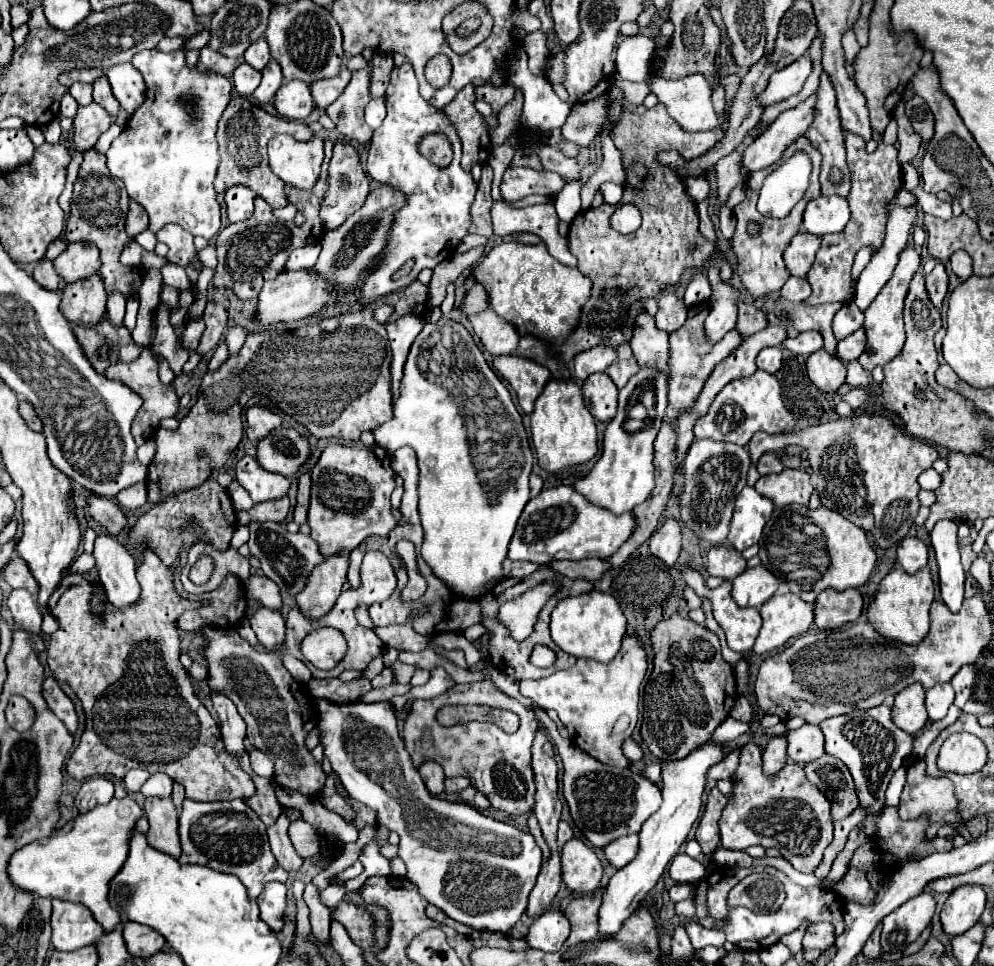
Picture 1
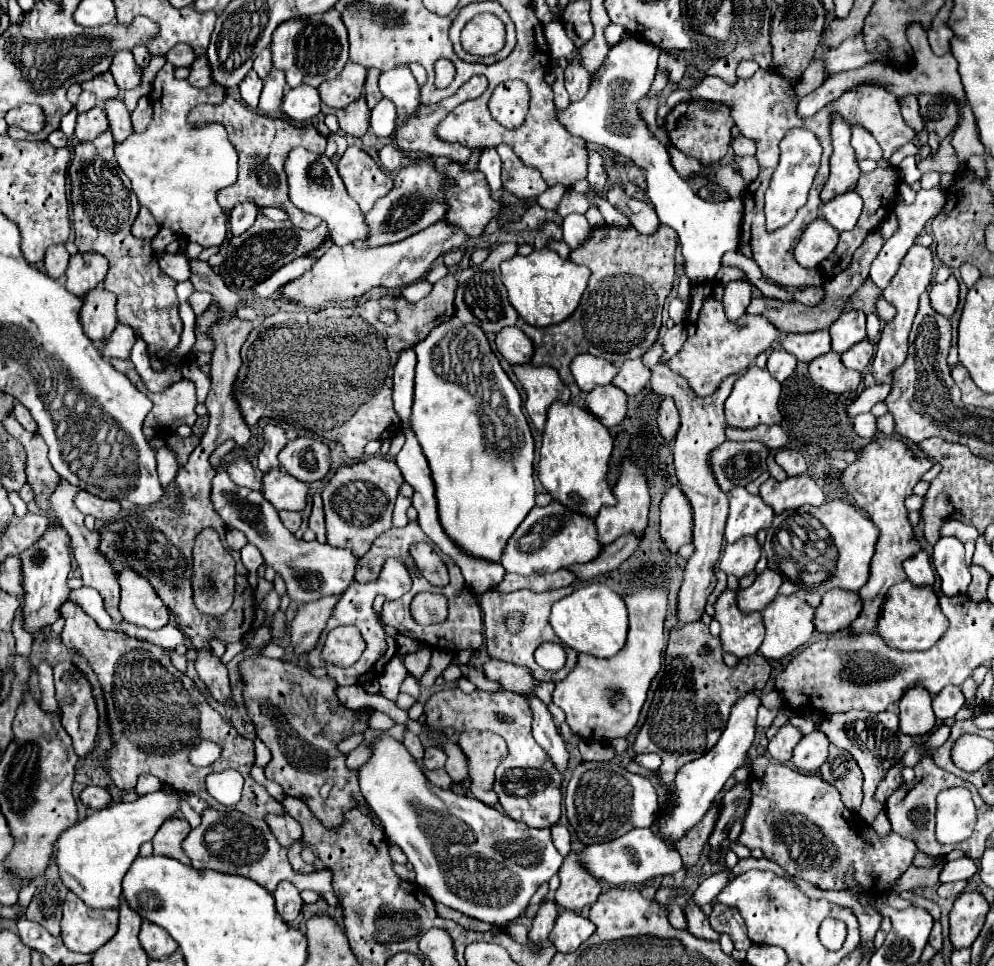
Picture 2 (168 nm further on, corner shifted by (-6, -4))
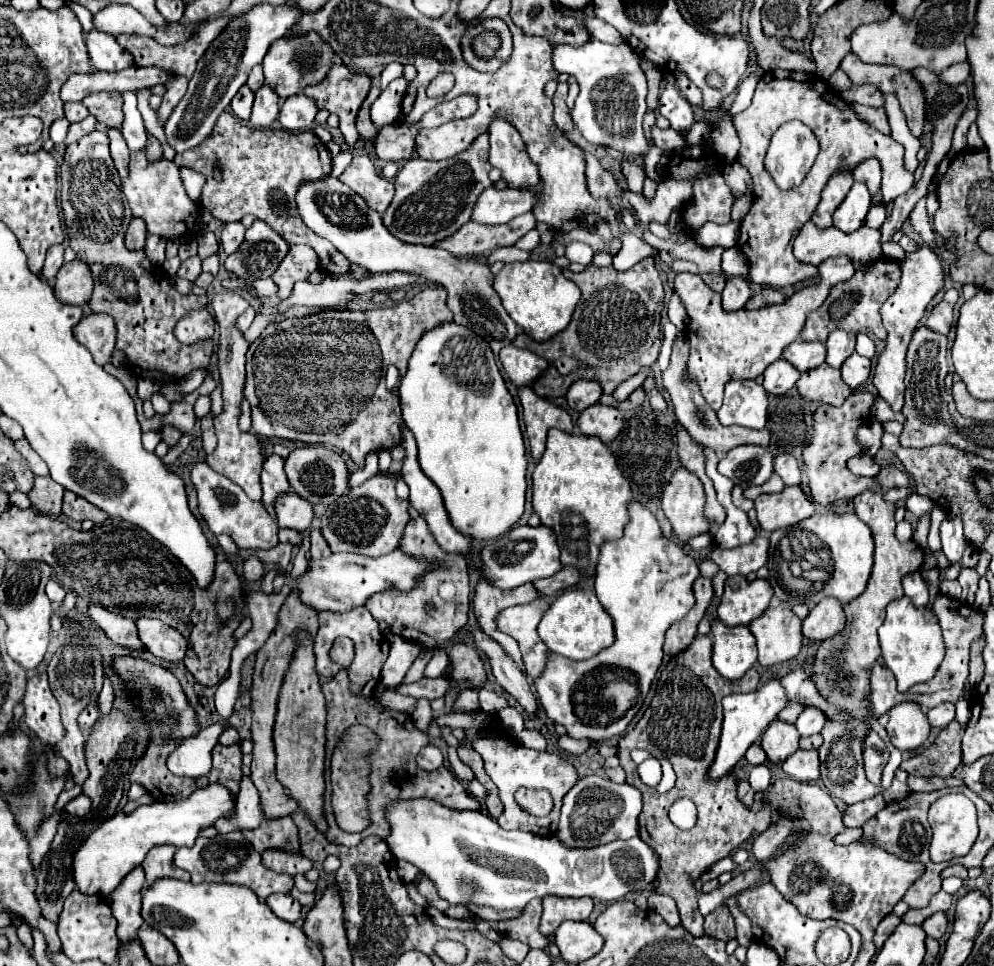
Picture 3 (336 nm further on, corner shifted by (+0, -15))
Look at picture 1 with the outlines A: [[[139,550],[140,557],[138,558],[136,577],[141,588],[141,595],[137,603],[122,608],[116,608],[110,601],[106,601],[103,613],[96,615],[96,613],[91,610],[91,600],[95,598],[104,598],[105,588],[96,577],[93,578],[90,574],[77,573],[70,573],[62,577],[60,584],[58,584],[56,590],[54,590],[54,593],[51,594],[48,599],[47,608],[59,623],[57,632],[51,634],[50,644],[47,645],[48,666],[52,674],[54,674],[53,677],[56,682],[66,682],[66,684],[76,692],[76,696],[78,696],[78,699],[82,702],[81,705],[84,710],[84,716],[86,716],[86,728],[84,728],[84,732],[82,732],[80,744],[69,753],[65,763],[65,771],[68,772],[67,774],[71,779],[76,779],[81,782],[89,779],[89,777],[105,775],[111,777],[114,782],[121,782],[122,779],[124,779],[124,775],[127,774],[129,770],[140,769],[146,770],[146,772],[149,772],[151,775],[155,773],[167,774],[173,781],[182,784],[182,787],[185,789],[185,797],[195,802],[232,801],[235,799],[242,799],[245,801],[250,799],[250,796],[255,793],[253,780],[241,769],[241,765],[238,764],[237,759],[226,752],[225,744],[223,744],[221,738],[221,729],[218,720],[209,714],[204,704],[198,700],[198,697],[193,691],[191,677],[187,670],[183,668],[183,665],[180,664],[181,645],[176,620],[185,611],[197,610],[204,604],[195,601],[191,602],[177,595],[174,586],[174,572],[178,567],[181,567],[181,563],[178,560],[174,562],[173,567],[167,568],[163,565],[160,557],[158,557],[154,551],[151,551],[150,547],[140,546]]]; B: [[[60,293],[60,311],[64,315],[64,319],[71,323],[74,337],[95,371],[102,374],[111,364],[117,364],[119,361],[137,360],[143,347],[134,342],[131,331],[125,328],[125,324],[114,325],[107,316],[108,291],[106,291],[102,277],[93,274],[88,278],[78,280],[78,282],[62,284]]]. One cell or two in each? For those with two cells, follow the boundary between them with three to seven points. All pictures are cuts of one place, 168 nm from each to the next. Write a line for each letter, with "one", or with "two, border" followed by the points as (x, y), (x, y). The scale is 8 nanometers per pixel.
A: one
B: two, border (106, 315), (91, 327), (71, 323)

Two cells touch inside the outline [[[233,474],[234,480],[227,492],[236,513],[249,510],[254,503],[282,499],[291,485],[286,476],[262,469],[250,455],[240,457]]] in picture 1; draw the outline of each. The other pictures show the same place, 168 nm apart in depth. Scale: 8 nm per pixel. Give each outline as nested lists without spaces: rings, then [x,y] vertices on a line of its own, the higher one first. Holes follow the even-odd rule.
[[[243,455],[236,463],[234,479],[248,492],[254,503],[282,499],[291,485],[286,476],[268,472],[258,465],[255,457]]]
[[[236,479],[233,480],[227,492],[232,499],[232,504],[236,513],[254,507],[254,501],[251,500],[248,492],[242,488],[241,484],[238,484]]]

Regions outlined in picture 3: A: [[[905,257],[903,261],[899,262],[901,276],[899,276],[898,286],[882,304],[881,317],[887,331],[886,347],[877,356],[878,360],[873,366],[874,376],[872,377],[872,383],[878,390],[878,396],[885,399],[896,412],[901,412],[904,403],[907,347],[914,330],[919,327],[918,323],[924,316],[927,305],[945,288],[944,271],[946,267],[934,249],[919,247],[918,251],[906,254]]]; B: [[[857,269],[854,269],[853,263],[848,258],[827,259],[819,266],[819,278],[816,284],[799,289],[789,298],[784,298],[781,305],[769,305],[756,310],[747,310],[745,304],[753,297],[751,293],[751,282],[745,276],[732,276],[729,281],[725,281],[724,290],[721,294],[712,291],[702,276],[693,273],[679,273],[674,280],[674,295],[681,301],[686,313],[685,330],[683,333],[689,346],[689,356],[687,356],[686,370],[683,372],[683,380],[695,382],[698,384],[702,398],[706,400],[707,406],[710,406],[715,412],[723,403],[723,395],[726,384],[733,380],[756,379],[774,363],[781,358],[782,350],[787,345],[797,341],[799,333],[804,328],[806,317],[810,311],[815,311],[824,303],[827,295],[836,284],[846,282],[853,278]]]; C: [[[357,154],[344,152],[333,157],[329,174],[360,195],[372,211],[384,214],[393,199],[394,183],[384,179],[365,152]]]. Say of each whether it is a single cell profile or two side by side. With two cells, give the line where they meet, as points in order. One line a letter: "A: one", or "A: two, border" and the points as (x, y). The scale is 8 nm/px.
A: one
B: two, border (721, 294), (720, 302), (724, 310), (732, 311), (744, 308)
C: two, border (354, 154), (351, 161), (337, 178)

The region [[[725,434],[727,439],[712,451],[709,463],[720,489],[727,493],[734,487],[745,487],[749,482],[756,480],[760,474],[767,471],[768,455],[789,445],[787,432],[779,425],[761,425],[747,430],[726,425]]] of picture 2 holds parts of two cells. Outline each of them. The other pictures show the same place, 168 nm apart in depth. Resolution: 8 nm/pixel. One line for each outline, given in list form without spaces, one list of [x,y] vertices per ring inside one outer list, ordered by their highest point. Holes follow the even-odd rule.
[[[726,425],[725,434],[727,440],[730,441],[759,441],[766,444],[772,452],[787,448],[789,445],[787,432],[779,425],[772,425],[771,427],[761,425],[760,427],[749,428],[747,430]]]
[[[725,440],[721,446],[711,453],[711,470],[716,477],[720,489],[730,493],[734,487],[745,487],[746,484],[756,480],[760,474],[767,471],[768,455],[772,451],[766,444],[759,441],[730,441]]]

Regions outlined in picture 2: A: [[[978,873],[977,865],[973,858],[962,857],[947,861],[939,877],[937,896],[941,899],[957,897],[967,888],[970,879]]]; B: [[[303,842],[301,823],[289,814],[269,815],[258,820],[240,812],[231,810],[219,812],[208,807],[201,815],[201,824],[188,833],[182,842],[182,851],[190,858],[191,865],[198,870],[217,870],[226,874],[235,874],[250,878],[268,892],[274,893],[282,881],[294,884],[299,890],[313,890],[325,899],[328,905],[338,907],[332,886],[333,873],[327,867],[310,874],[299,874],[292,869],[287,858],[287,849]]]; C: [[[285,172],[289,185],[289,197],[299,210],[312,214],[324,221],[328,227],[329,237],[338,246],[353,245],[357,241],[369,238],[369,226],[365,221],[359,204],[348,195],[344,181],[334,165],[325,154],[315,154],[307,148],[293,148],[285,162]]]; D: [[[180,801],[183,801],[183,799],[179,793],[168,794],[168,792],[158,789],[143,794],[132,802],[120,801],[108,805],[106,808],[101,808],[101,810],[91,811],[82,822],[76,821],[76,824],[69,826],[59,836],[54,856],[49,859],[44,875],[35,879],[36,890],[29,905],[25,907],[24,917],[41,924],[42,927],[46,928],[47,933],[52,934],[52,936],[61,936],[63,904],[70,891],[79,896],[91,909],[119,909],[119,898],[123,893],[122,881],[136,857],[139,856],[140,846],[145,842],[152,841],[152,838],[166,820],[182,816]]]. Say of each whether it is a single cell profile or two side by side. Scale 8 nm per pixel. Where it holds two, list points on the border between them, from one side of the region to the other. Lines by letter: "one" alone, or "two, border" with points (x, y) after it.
A: two, border (967, 882), (961, 879), (939, 883)
B: two, border (264, 821), (267, 823), (273, 837), (286, 849)
C: one
D: two, border (53, 857), (56, 862), (59, 879), (70, 890)

